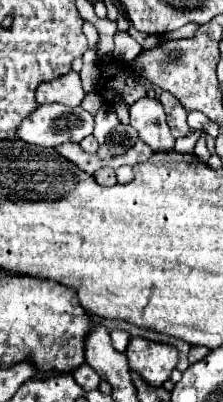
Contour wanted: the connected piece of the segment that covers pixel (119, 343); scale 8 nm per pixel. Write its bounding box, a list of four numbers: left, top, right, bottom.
[110,330,130,352]

